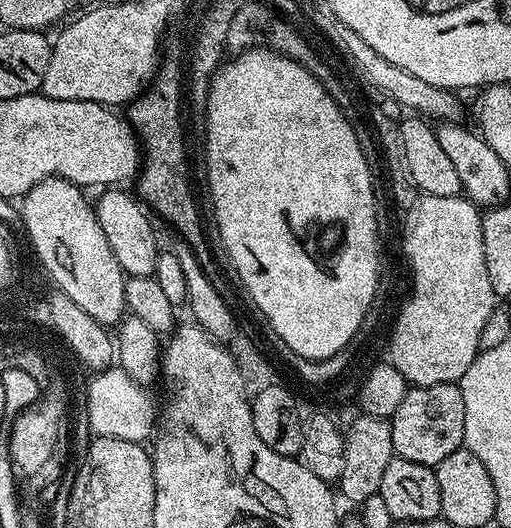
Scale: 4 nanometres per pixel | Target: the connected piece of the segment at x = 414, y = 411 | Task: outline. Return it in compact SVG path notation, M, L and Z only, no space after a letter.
M456 383L409 386L390 422L393 452L406 461L435 469L450 453L464 446L466 405L462 402L462 389Z

